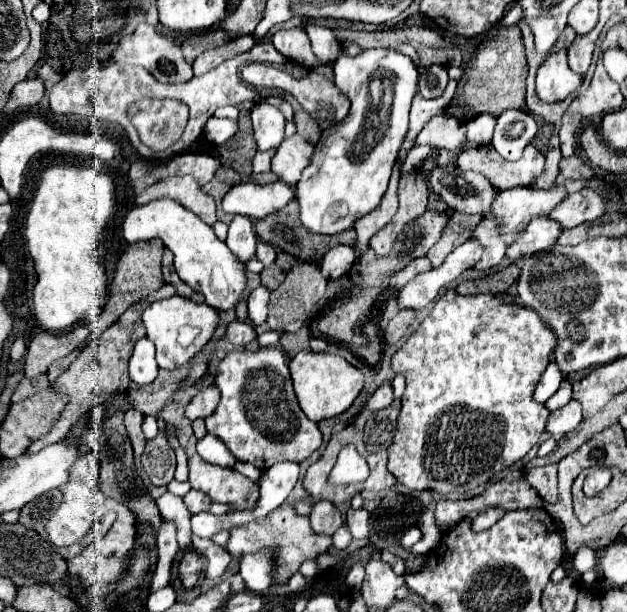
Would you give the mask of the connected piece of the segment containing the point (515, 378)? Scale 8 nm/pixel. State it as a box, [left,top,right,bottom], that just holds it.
[388,289,556,495]

